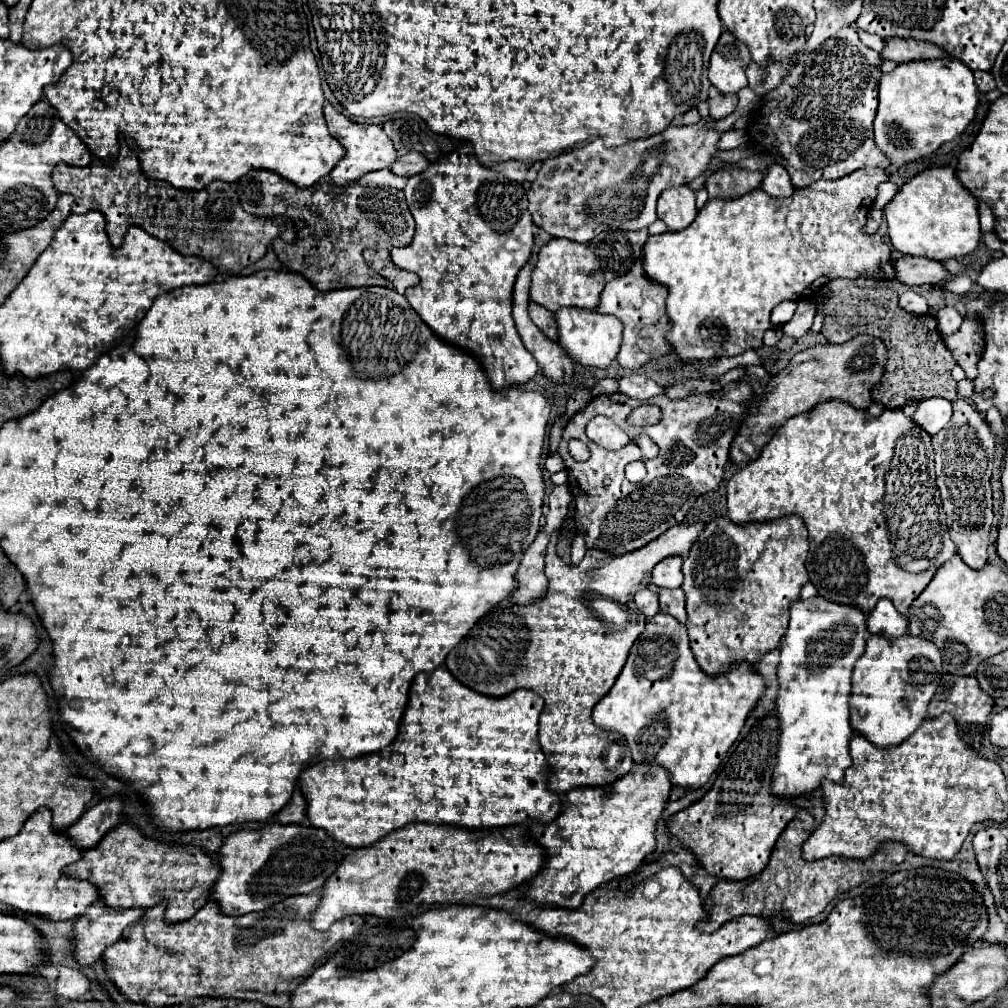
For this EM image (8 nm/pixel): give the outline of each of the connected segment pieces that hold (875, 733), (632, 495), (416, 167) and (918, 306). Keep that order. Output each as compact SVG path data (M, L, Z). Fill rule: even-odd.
M872 635L852 673L852 729L882 749L900 745L926 719L928 703L940 681L940 669L942 659L932 641L910 635L900 639Z
M746 381L728 383L722 391L710 395L692 395L688 399L672 401L666 395L652 397L648 401L636 401L622 393L598 395L582 411L578 411L564 427L562 441L558 447L560 457L568 469L568 487L574 497L574 529L584 535L586 549L600 549L612 555L624 555L644 547L646 543L660 537L666 529L682 523L692 503L706 491L714 491L724 475L724 465L728 463L728 451L736 427L744 419L746 403L754 397L752 387ZM642 403L658 405L662 419L650 427L630 427L626 417ZM596 415L610 417L618 427L622 427L630 439L638 433L646 433L660 447L660 453L654 459L644 459L642 451L634 441L624 449L610 451L598 447L584 433L590 419ZM580 439L590 449L590 459L580 463L568 455L568 441ZM630 461L642 461L646 465L646 477L640 483L630 483L624 477L624 467ZM604 477L610 477L610 487L604 487ZM674 477L674 479L662 479Z
M408 153L402 159L398 159L390 169L394 175L412 177L418 175L420 171L426 171L426 167L428 167L428 159L422 153Z
M906 291L900 295L899 307L915 315L926 314L929 310L927 300L914 291Z

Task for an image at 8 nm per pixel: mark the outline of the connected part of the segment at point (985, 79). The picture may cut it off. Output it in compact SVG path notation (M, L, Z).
M974 71L974 79L976 79L976 85L978 85L980 93L988 93L988 91L996 89L994 77L992 77L990 73L984 73L984 71Z

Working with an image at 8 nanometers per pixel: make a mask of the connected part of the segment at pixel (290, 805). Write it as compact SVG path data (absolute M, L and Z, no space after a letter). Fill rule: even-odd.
M296 789L292 799L278 811L276 821L284 823L284 825L288 825L288 823L304 823L306 821L306 799L300 793L300 789Z

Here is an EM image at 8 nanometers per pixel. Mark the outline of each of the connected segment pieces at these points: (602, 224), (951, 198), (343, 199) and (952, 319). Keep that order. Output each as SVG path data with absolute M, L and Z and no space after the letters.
M700 121L690 127L668 127L658 135L648 139L636 139L622 147L606 149L602 139L550 157L542 163L532 187L528 191L530 215L534 225L548 231L550 237L570 239L576 243L588 243L602 231L620 231L620 229L644 229L656 221L656 201L662 191L678 185L688 185L694 177L706 173L712 155L718 151L716 143L720 133L712 127L714 121Z
M930 167L912 177L882 211L888 223L888 237L900 253L944 261L964 257L978 247L982 231L976 205L978 201L956 179L952 167Z
M250 171L246 173L240 181L238 181L238 199L240 205L244 207L244 211L252 213L252 215L262 215L262 217L276 217L276 215L284 215L288 219L294 221L296 227L296 243L288 245L284 241L274 241L274 253L278 255L278 259L282 261L282 265L288 271L300 273L302 277L306 277L312 287L316 287L318 291L334 291L334 289L344 289L344 287L368 287L368 285L378 285L378 287L390 287L390 283L374 273L362 259L362 251L364 249L392 249L392 247L406 247L410 245L412 237L414 237L414 219L412 213L408 211L406 199L402 191L394 191L394 189L380 189L380 187L368 187L368 185L358 185L352 183L348 187L342 187L338 195L322 191L318 185L310 187L310 189L300 189L294 183L290 183L288 179L272 173L272 171Z
M952 305L942 307L936 317L938 317L938 329L942 331L944 335L956 333L956 331L960 329L960 325L962 325L962 319L964 319L964 317L958 313L958 309L952 307Z

